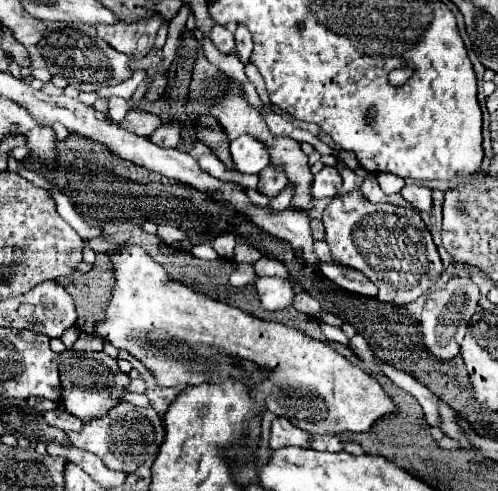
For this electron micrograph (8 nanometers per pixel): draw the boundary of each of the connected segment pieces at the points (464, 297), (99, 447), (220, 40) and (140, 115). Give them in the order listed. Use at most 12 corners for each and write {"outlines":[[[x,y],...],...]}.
{"outlines":[[[461,278],[429,294],[421,332],[441,362],[459,354],[479,288]],[[127,402],[67,432],[107,468],[133,472],[165,438],[159,414]],[[225,26],[211,30],[211,40],[221,52],[233,52],[235,40]],[[129,110],[121,128],[149,138],[161,120],[143,110]]]}

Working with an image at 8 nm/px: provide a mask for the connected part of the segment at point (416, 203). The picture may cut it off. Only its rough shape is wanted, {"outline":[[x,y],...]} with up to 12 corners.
{"outline":[[407,182],[401,198],[421,212],[431,210],[431,190]]}

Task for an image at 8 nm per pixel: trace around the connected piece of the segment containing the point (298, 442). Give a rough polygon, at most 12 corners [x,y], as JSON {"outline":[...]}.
{"outline":[[283,418],[271,422],[269,448],[305,448],[309,434]]}

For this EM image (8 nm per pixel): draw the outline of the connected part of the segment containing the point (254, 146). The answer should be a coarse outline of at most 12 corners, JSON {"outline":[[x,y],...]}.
{"outline":[[255,138],[230,141],[239,174],[259,174],[270,164],[265,146]]}

